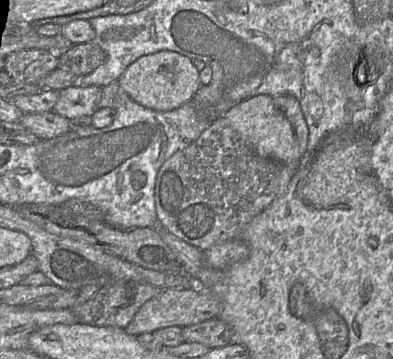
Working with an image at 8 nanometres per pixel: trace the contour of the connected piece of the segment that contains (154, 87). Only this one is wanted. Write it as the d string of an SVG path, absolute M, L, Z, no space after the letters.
M162 50L134 61L121 75L118 83L138 104L156 111L170 111L193 98L201 86L199 74L199 70L187 56L175 51Z

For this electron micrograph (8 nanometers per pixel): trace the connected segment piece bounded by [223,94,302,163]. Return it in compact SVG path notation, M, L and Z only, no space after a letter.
M261 94L245 99L230 108L223 117L259 156L284 163L299 163L302 159L293 127L285 115L277 109L272 96Z

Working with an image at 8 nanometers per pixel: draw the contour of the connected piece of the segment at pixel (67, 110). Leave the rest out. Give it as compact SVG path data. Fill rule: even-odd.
M71 86L63 89L52 111L67 119L91 117L99 109L102 90L98 86Z

